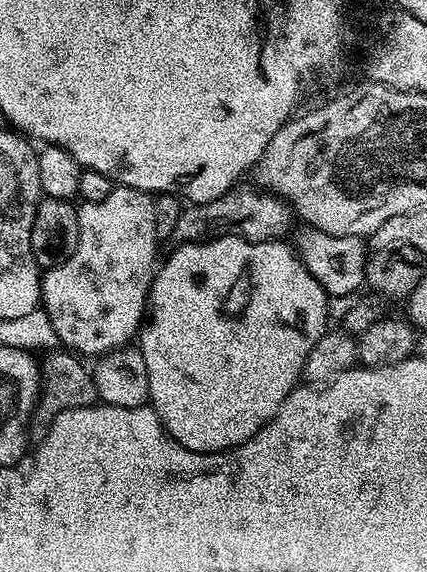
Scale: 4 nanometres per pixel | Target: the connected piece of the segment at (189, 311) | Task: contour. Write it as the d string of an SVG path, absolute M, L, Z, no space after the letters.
M218 237L215 241L203 240L201 243L179 244L178 250L163 265L161 262L150 283L148 312L140 329L140 341L142 337L140 348L144 355L144 367L148 367L149 404L162 420L167 433L175 441L197 453L225 453L244 444L250 437L255 437L299 384L302 368L312 347L316 347L316 343L328 331L326 325L328 294L322 284L310 274L308 267L298 258L297 252L289 244L281 245L283 242L278 239L257 240L223 241Z

